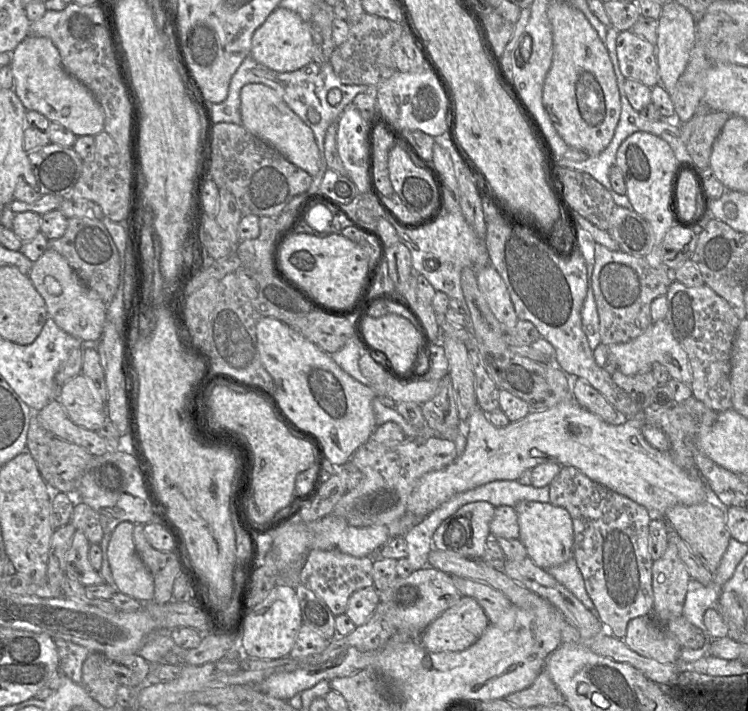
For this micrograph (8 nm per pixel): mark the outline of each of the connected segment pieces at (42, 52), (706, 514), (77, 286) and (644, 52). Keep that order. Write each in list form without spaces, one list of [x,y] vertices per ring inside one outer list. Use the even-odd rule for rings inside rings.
[[[29,35],[11,53],[13,90],[27,111],[36,111],[76,136],[96,136],[104,131],[105,116],[94,95],[62,66],[57,47],[46,37]]]
[[[705,501],[696,505],[670,507],[663,515],[676,534],[685,541],[707,570],[714,574],[731,539],[726,526],[725,511]]]
[[[46,249],[34,262],[29,278],[43,297],[49,317],[59,328],[83,342],[98,342],[106,322],[107,304],[79,279],[62,255]]]
[[[631,30],[620,31],[616,41],[619,68],[623,76],[651,88],[660,82],[655,44],[637,36]]]

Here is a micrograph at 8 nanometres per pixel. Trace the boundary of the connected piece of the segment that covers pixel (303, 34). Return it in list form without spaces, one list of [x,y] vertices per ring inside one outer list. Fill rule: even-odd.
[[[279,6],[254,32],[251,56],[271,70],[293,72],[312,61],[312,39],[311,23],[304,21],[297,13]]]

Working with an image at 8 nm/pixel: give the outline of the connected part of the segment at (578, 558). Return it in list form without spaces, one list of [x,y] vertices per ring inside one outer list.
[[[561,466],[548,488],[549,503],[566,509],[571,516],[574,531],[573,558],[583,576],[596,615],[611,635],[623,640],[630,620],[652,616],[653,613],[653,559],[648,549],[648,537],[650,521],[658,516],[633,500],[594,482],[572,466]]]

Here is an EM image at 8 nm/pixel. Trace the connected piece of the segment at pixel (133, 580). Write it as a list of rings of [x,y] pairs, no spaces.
[[[124,521],[113,531],[106,557],[116,591],[141,603],[154,599],[154,579],[138,555],[134,541],[134,523]]]

